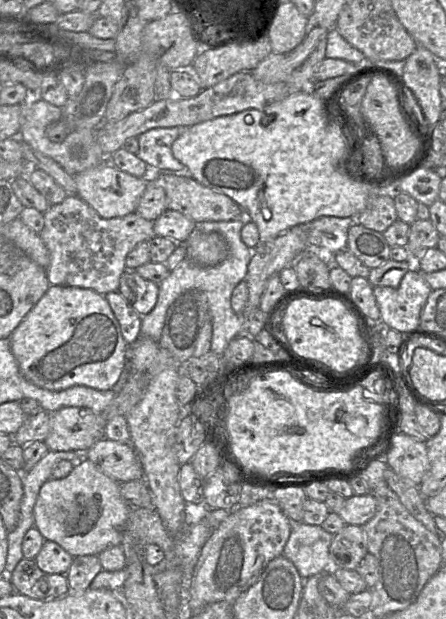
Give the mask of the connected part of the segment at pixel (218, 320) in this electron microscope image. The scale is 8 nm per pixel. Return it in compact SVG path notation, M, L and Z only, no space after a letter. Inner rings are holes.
M246 218L231 221L206 221L197 223L196 229L204 233L218 233L222 235L229 247L227 258L215 266L202 267L185 257L170 274L158 284L158 297L154 308L142 316L140 337L148 337L159 341L165 323L166 313L170 305L184 292L198 289L205 293L208 302L210 320L212 323L212 339L210 351L222 356L229 342L245 333L244 318L237 315L231 307L231 295L234 288L245 280L248 264L252 256L252 249L248 248L241 239L241 229Z

